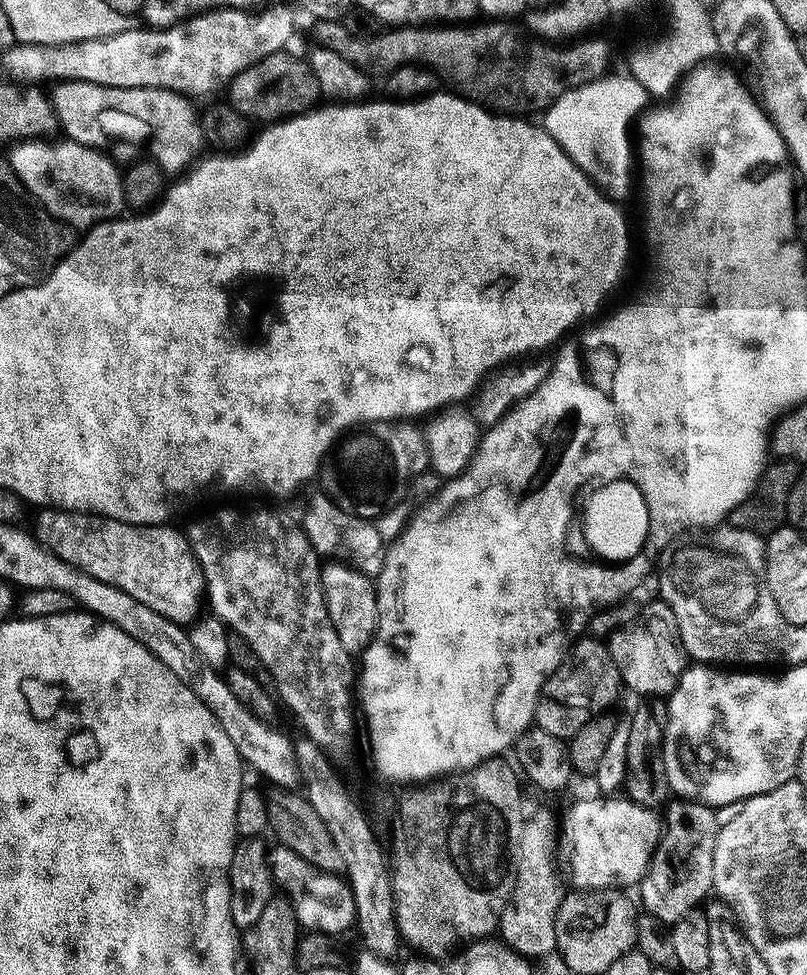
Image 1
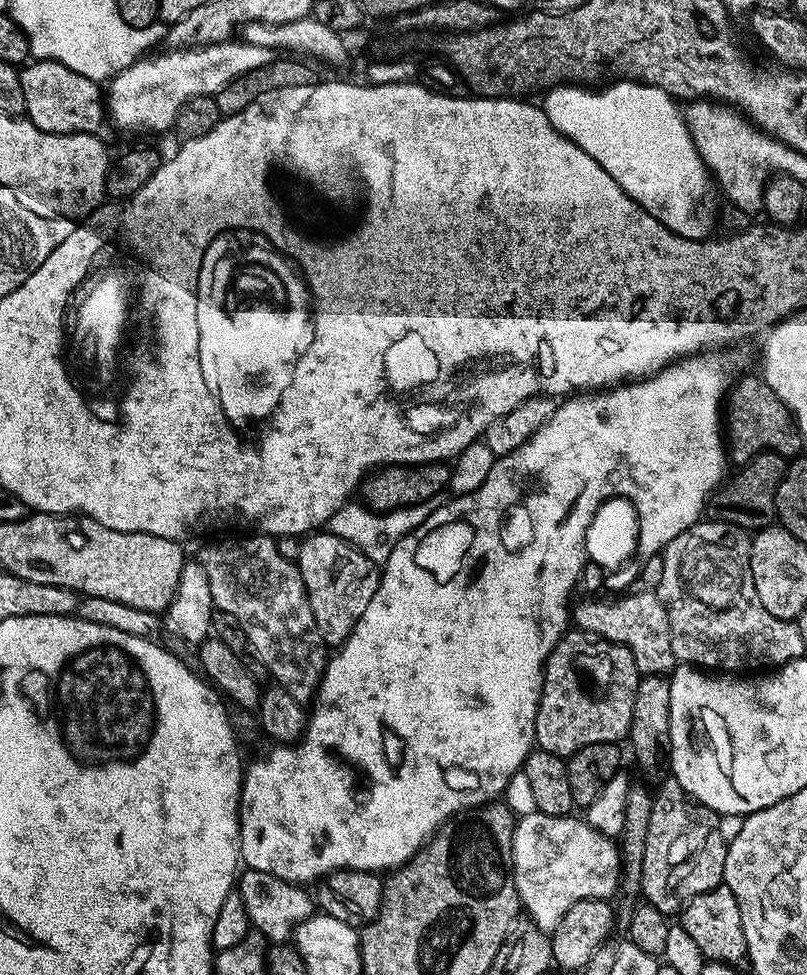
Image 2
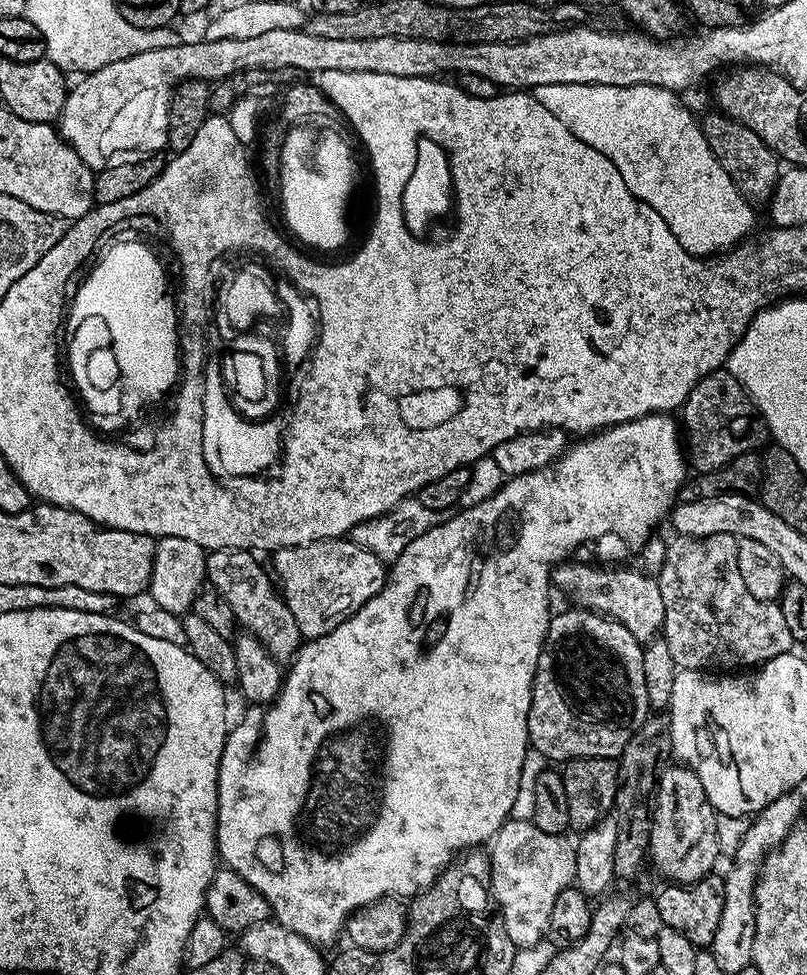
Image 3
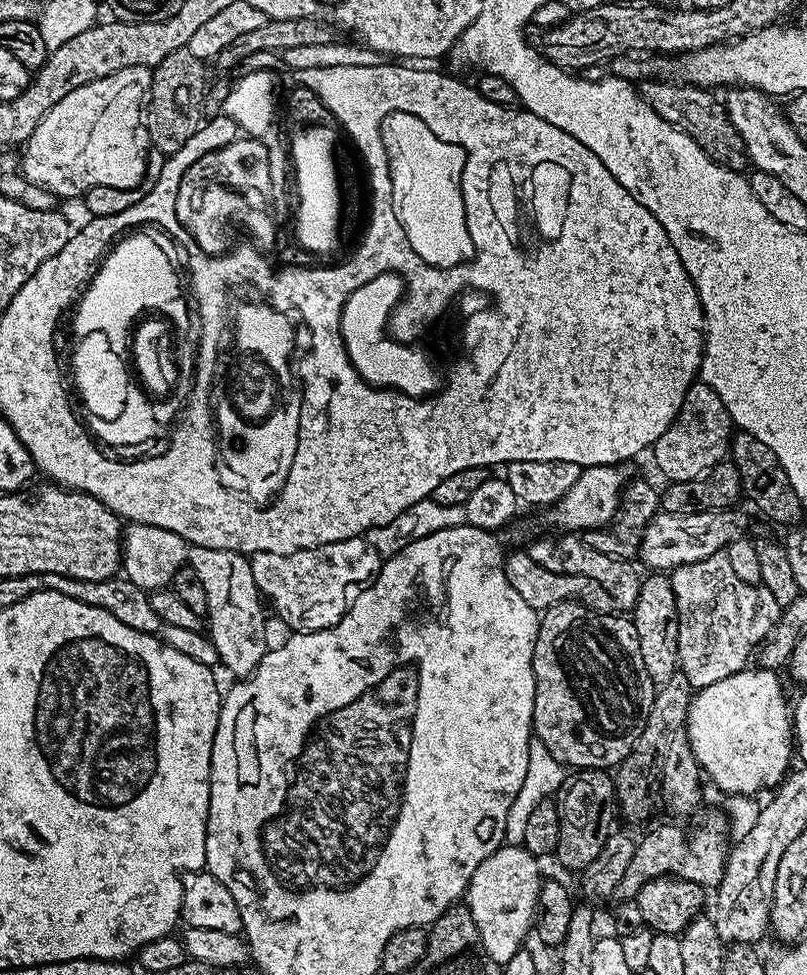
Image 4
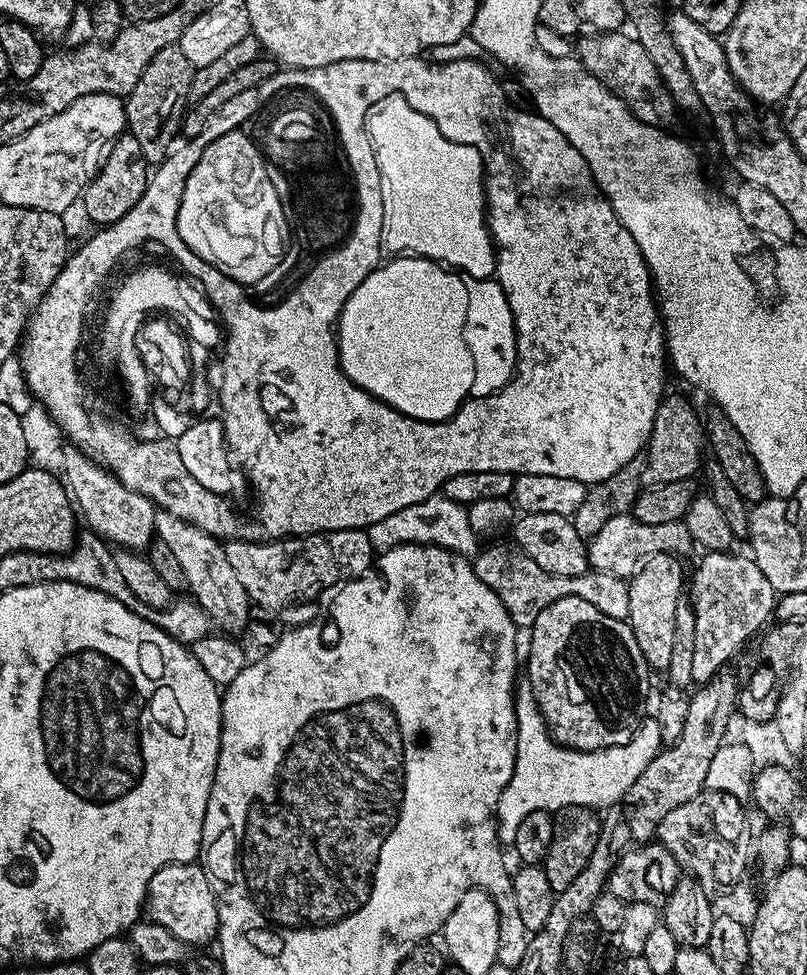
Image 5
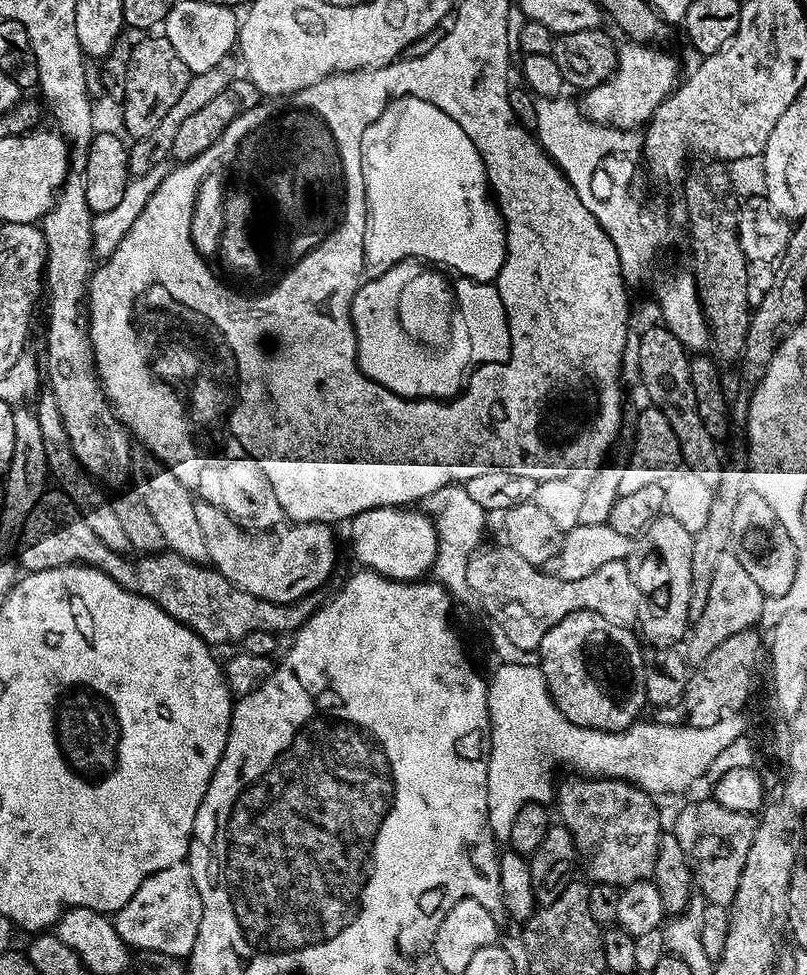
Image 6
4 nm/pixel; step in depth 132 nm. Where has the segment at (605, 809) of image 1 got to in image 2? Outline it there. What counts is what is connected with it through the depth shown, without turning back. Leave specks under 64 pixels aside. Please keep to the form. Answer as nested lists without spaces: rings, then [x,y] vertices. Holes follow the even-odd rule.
[[[529,810],[523,817],[522,815],[517,819],[515,826],[514,838],[511,839],[511,856],[513,860],[513,876],[514,885],[517,886],[517,892],[520,895],[520,902],[523,911],[528,912],[527,919],[535,924],[537,928],[541,928],[546,933],[553,933],[556,931],[558,922],[562,922],[562,918],[566,914],[566,910],[570,910],[570,906],[574,906],[583,900],[607,900],[613,899],[612,895],[617,894],[621,887],[621,849],[618,847],[617,841],[611,836],[604,836],[594,826],[588,824],[584,818],[576,814],[569,814],[567,816],[551,816],[550,814],[542,814],[535,810]]]

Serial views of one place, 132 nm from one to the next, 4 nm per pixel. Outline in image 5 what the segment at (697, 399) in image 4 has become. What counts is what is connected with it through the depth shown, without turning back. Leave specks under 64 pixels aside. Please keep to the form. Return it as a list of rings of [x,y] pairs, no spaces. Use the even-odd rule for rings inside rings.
[[[669,395],[661,400],[658,414],[654,418],[652,433],[646,445],[647,464],[644,475],[652,479],[653,485],[669,484],[679,480],[691,480],[701,471],[706,456],[704,426],[698,412],[695,412],[680,396]]]

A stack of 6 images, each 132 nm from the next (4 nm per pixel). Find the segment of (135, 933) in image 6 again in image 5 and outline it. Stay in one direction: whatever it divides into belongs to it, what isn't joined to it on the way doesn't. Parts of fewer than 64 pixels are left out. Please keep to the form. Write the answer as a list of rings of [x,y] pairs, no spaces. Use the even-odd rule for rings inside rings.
[[[199,863],[167,864],[150,878],[146,912],[151,923],[161,924],[183,944],[208,944],[217,939],[220,931],[216,895]]]

